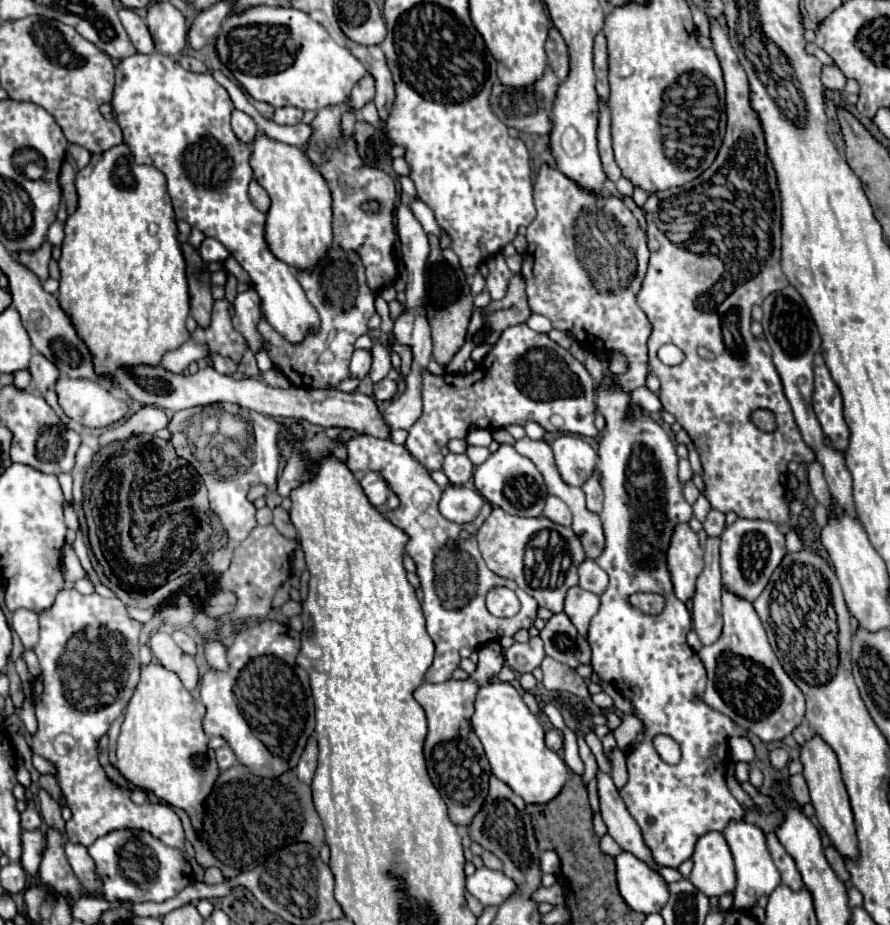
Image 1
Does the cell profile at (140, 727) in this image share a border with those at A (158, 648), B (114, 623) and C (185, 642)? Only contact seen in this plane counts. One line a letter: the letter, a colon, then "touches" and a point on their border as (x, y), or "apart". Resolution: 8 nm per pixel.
A: touches (174, 674)
B: touches (134, 689)
C: apart

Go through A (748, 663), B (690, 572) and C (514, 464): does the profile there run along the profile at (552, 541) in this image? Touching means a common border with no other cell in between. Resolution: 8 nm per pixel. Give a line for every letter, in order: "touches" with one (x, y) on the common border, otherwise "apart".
A: apart
B: apart
C: touches (515, 514)

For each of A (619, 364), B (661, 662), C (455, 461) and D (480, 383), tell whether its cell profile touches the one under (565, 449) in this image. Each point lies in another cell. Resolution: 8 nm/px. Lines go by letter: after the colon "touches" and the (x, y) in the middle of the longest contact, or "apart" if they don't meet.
A: apart
B: touches (597, 458)
C: apart
D: touches (576, 434)

